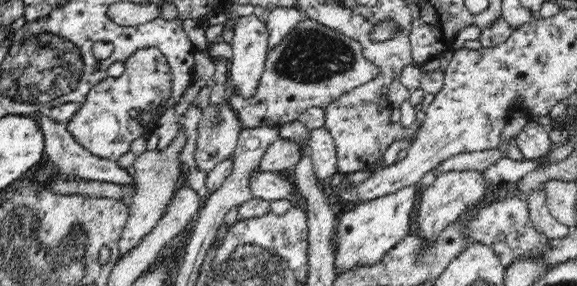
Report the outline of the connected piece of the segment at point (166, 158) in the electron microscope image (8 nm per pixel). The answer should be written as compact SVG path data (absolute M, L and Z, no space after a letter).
M179 130L177 137L164 149L146 150L136 157L131 166L131 173L137 186L136 195L132 197L132 204L128 205L128 220L126 220L123 233L118 242L118 254L129 253L139 242L158 224L163 214L175 196L186 168L180 165L180 152L186 146L186 133Z

